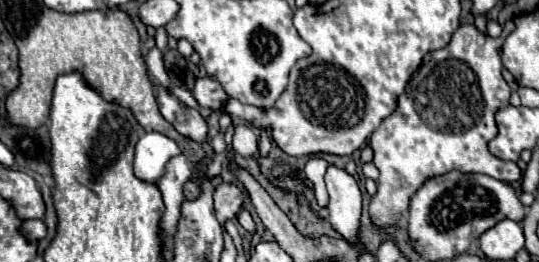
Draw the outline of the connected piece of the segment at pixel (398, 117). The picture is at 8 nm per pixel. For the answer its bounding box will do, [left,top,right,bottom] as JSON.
[369,25,521,223]

